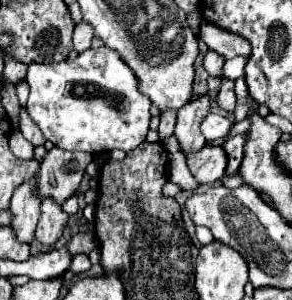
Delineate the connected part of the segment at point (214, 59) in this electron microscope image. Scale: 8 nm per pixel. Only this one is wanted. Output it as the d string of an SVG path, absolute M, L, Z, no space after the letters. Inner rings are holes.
M208 52L206 58L204 58L204 68L208 70L210 76L220 76L222 74L222 64L224 64L224 58L216 52Z

